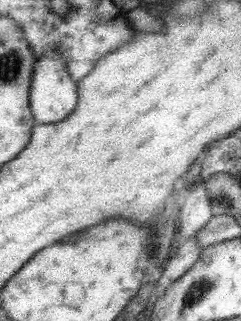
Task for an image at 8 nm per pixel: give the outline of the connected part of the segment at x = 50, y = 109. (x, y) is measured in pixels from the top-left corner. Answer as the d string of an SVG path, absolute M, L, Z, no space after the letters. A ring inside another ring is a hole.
M59 47L51 48L49 52L36 63L33 87L31 88L31 107L36 122L42 124L56 124L62 122L75 112L79 105L79 85L68 72L68 63Z

